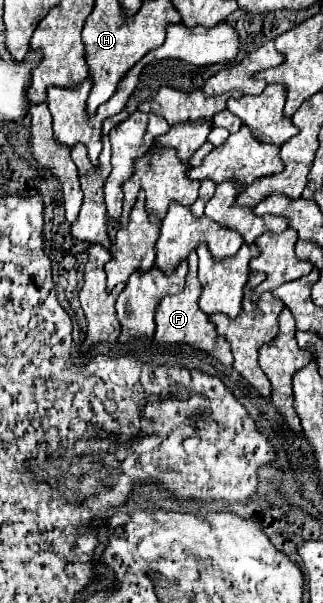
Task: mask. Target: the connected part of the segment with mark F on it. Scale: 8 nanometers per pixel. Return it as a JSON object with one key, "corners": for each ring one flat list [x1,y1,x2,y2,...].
{"corners":[[190,252,188,256,188,274,186,274,186,286,180,294,174,294,174,296,164,296,158,304,158,310,156,310,156,334,154,338,160,342,160,344,176,344,176,342,186,342,198,350,206,350,208,354,212,354,214,358,218,358,222,364,226,366,232,366,232,352,230,352,230,344,218,336,216,332,216,326,210,322,210,318,200,312,200,306,198,306,198,298,200,298,200,292,202,292,202,284,198,280,198,256,196,252]]}

